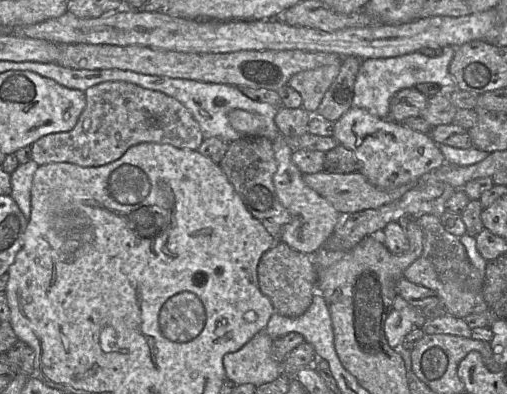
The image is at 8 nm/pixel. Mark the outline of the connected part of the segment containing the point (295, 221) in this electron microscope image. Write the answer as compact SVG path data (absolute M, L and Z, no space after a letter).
M279 134L272 142L277 163L273 177L275 191L279 201L291 216L289 223L283 228L279 241L301 253L313 255L333 233L341 213L328 200L305 184L303 173L292 162L292 150L286 144L284 137Z

